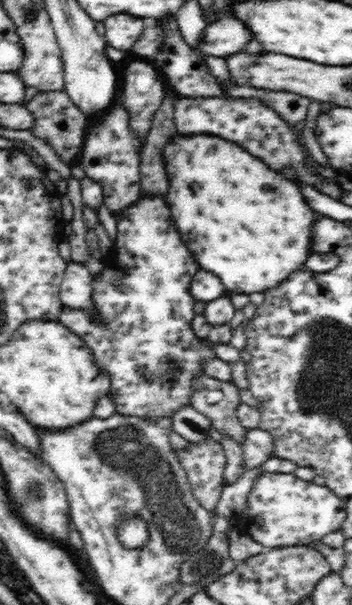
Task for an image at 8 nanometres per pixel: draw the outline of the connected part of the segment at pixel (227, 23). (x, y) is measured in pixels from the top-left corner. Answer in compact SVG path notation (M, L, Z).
M224 18L218 22L208 23L202 32L197 50L201 54L222 58L240 52L250 40L252 34L248 28L244 28L244 22L236 18Z

